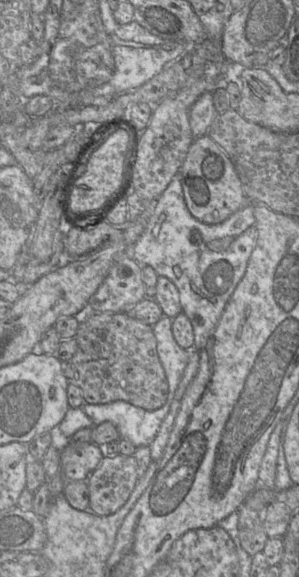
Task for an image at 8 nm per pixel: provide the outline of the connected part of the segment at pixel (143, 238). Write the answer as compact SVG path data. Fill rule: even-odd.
M178 172L171 180L161 196L149 208L149 217L144 232L134 244L131 257L141 266L151 266L158 276L168 278L177 287L180 296L182 312L189 318L194 332L194 348L203 349L214 333L226 304L240 280L243 278L248 261L256 246L258 231L255 227L253 202L248 202L219 224L206 224L192 216L185 203L181 175ZM225 237L236 237L228 249L214 252L209 249L213 240Z

